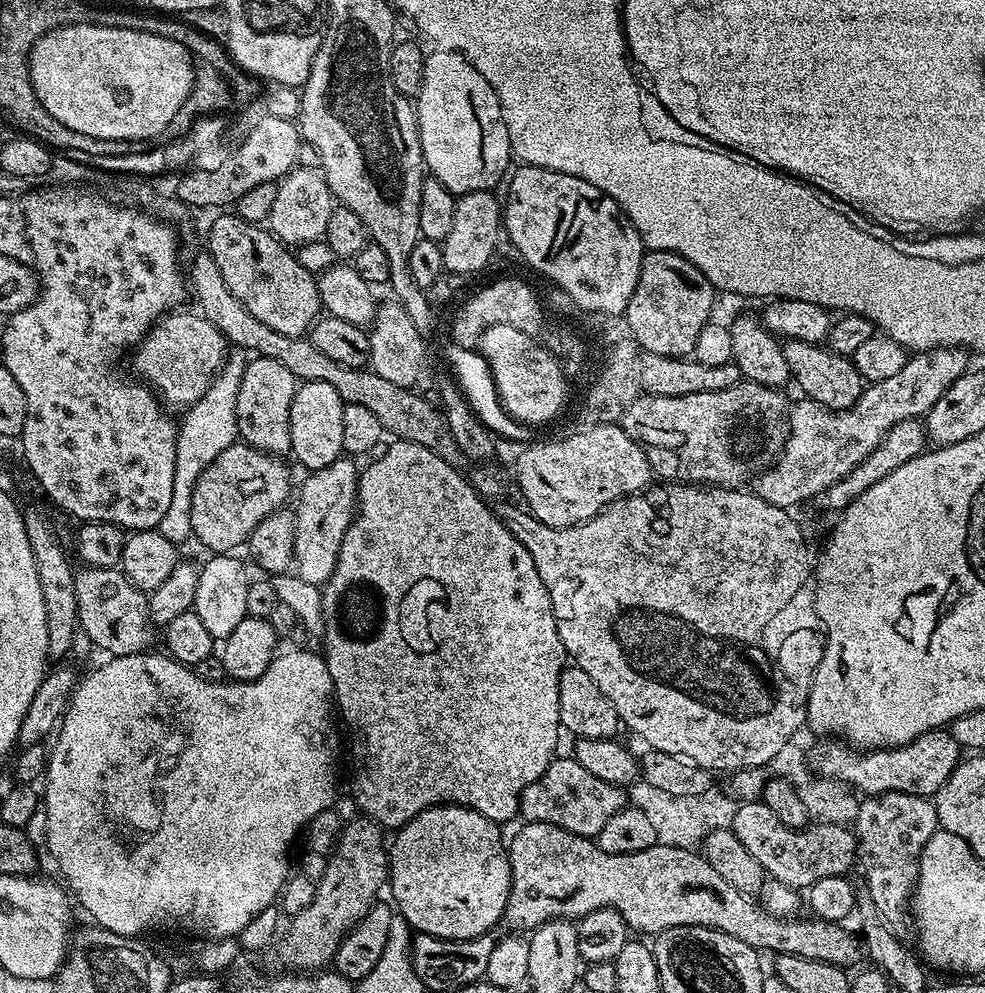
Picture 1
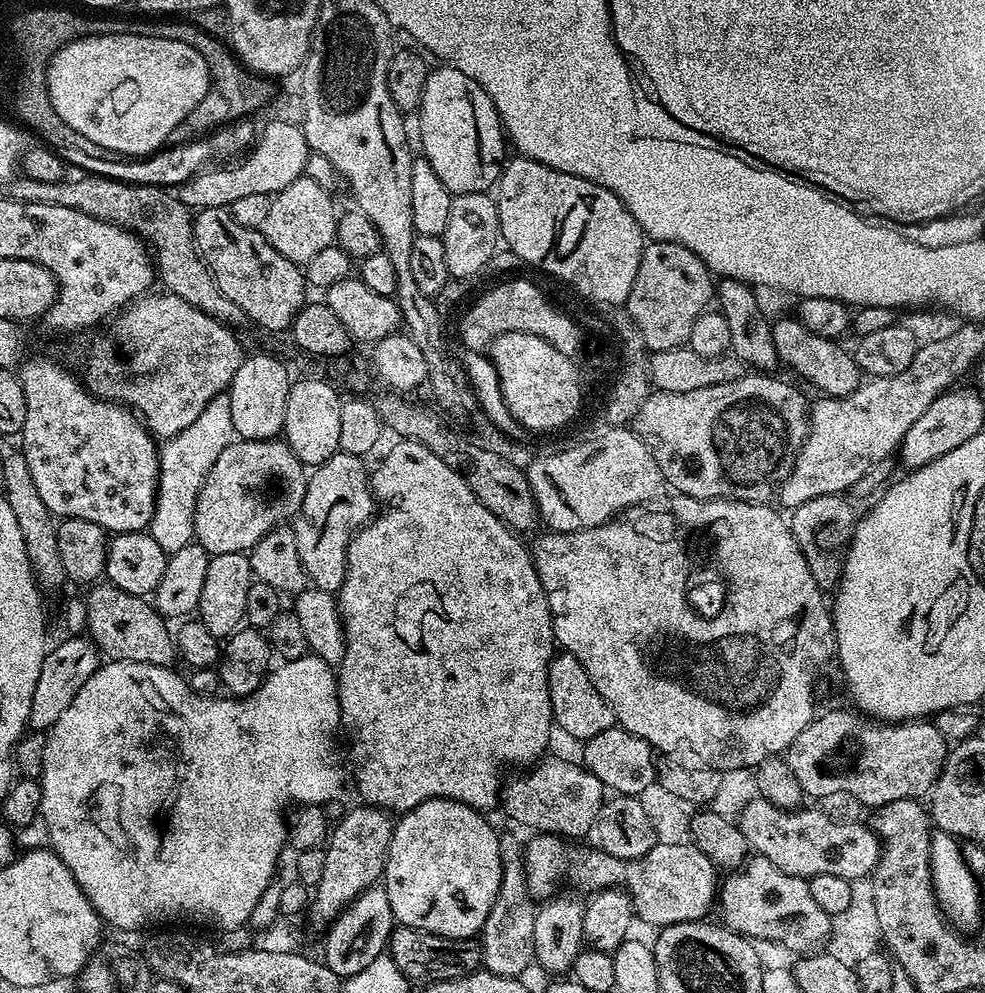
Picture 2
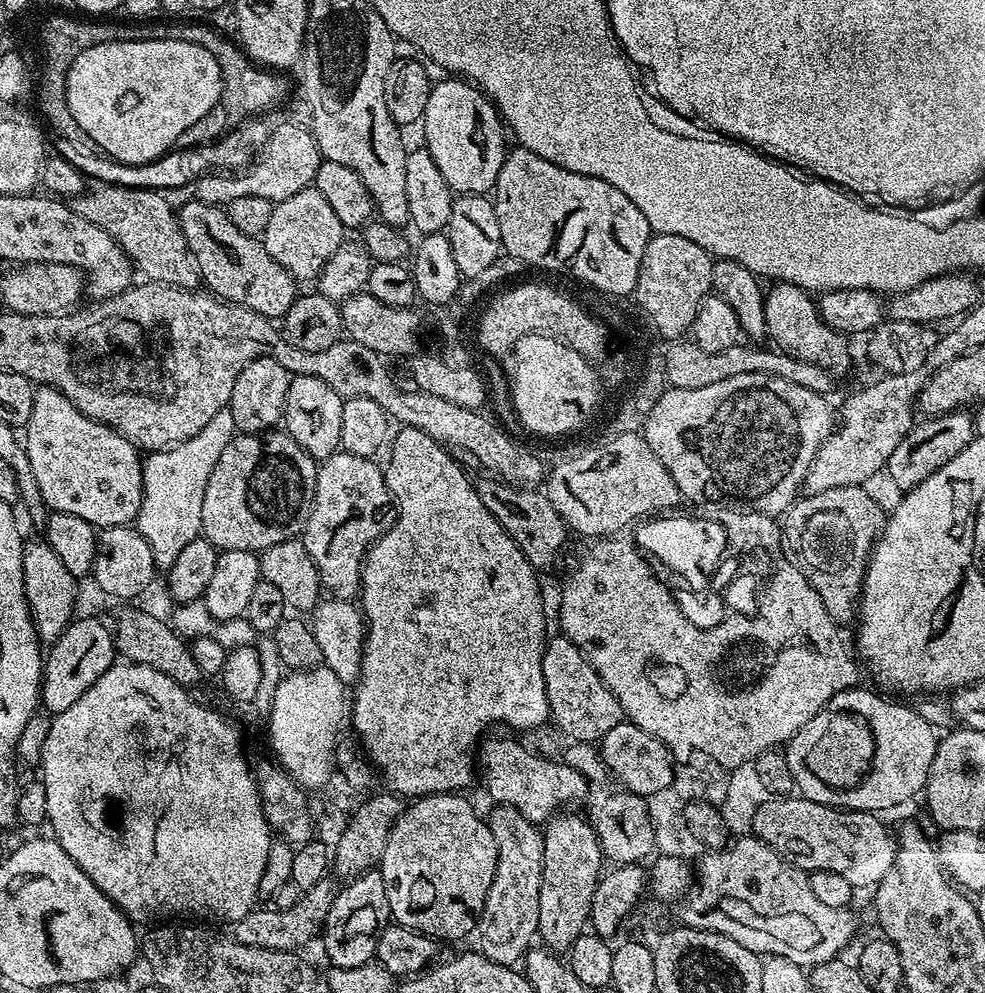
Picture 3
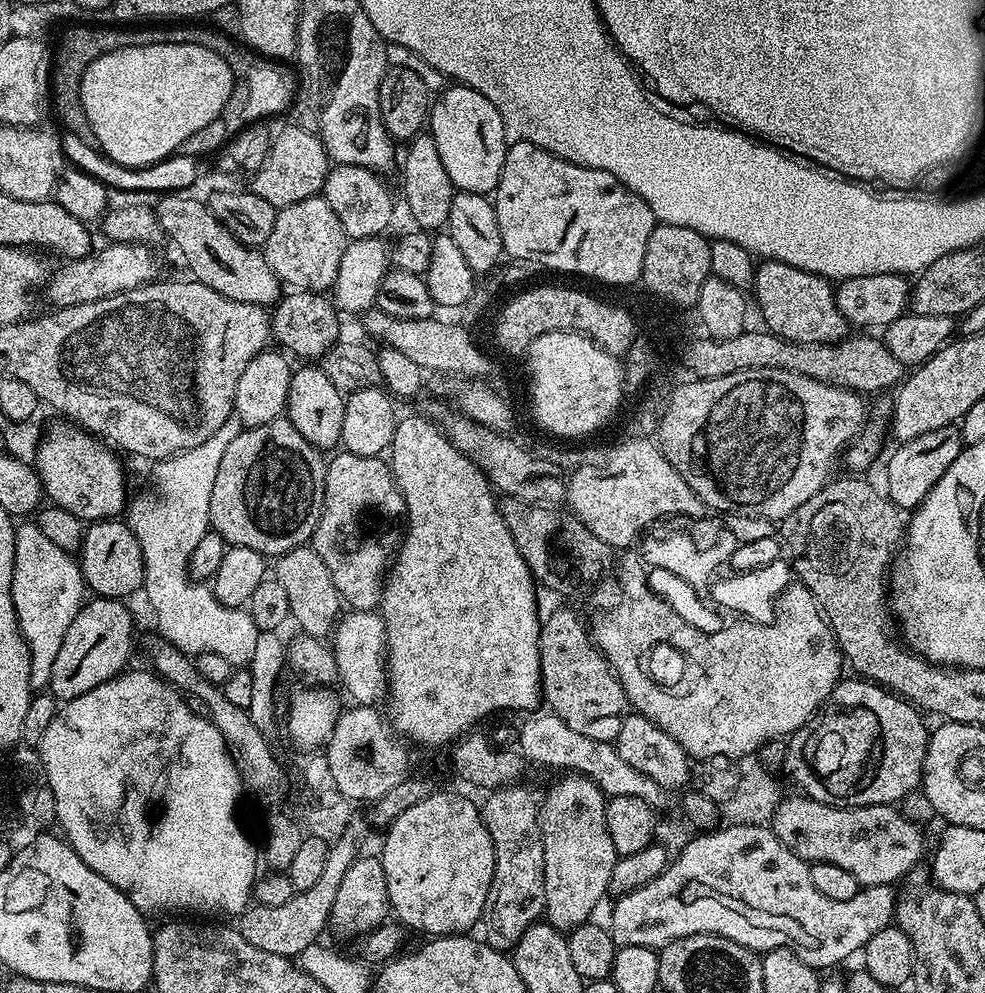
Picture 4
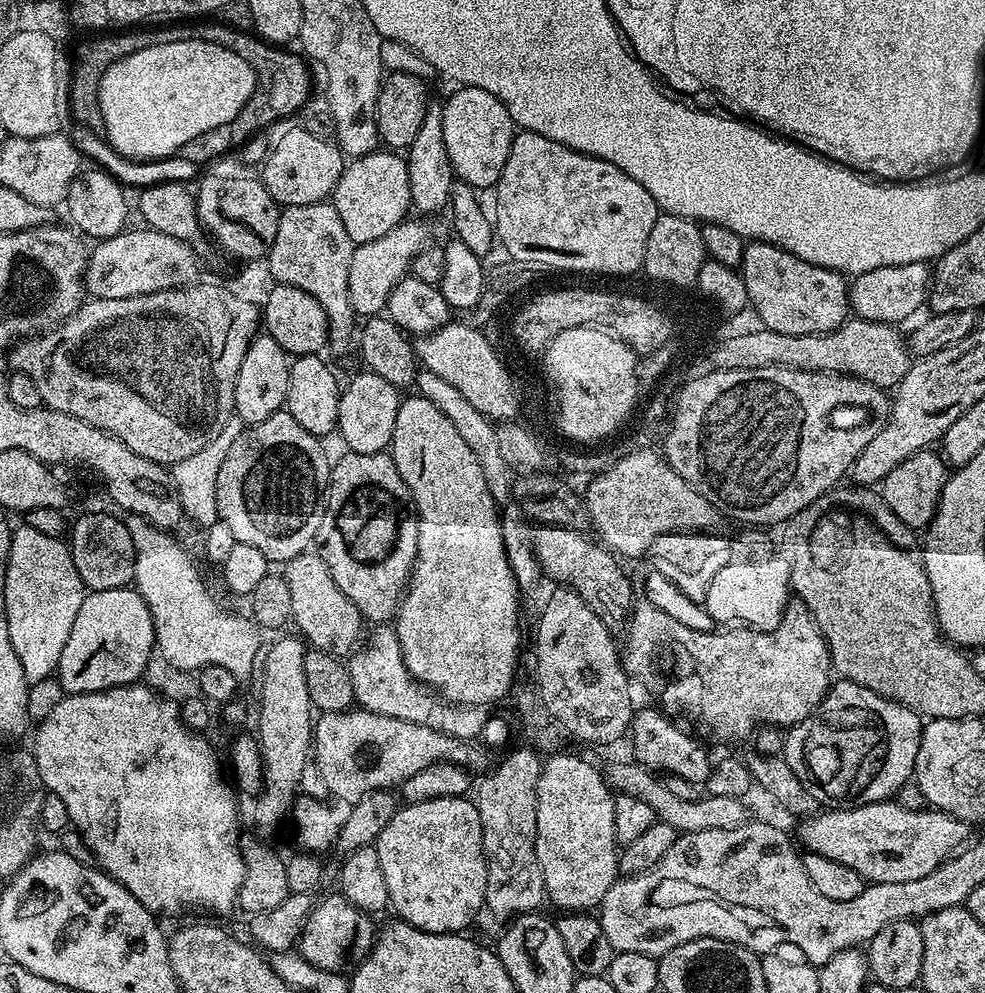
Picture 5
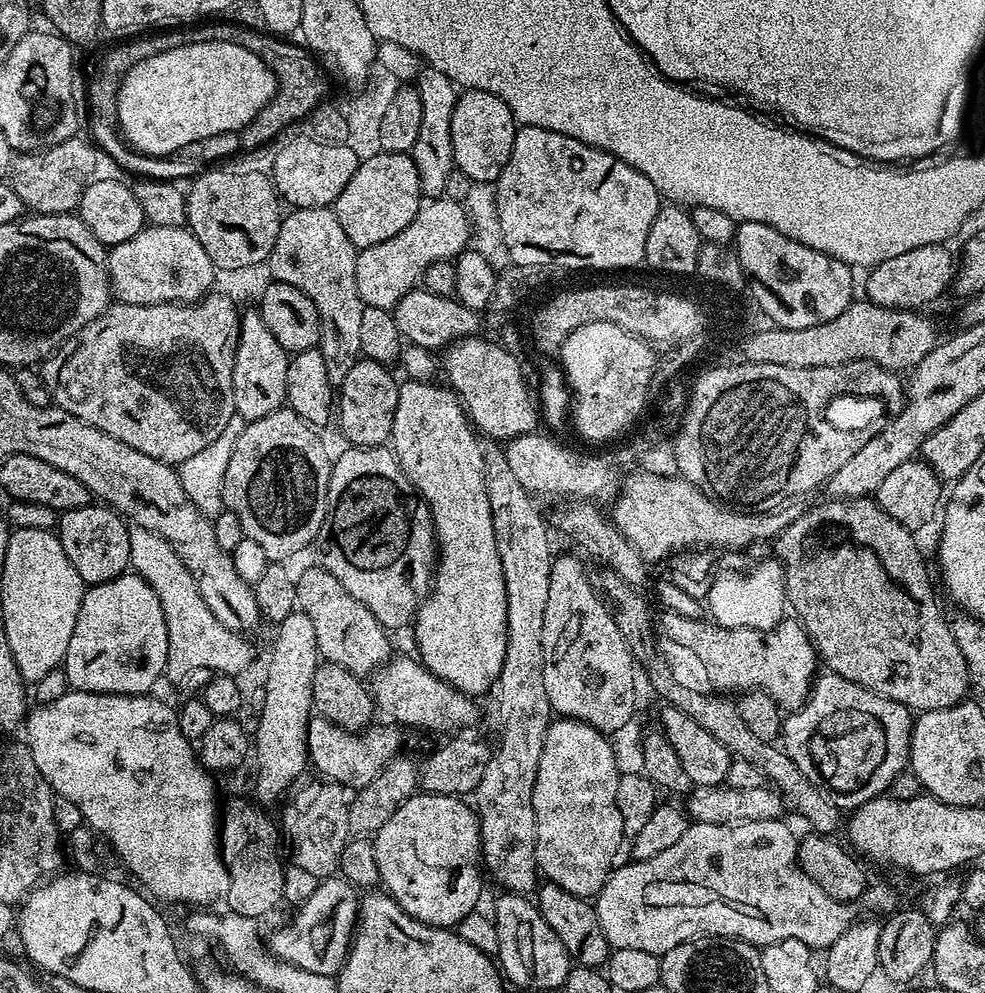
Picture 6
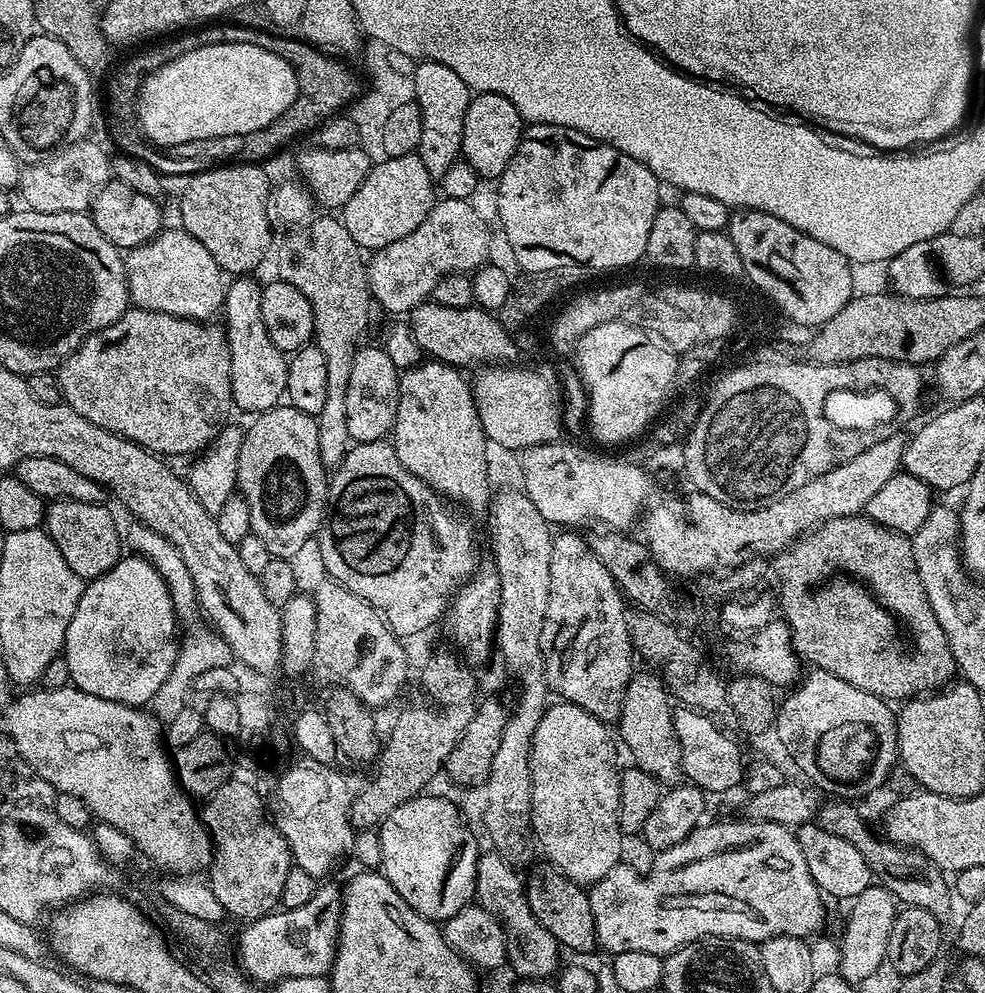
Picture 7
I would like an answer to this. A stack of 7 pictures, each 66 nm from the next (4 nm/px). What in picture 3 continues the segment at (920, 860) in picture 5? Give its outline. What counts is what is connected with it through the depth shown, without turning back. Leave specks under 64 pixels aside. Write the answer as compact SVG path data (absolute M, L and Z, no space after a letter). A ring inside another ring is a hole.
M780 794L761 802L750 832L803 872L834 870L834 874L842 874L853 889L871 889L880 883L896 857L895 835L888 833L880 820L883 819L874 812L831 808L829 804L805 800L799 794Z

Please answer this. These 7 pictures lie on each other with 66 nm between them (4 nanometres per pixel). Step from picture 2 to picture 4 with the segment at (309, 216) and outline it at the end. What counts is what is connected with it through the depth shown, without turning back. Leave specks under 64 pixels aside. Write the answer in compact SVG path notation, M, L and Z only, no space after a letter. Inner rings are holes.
M319 195L279 209L274 230L270 230L270 238L266 238L262 251L264 261L270 270L274 270L281 285L292 290L324 294L331 289L348 241L342 222L338 222L338 214L334 214L323 195Z

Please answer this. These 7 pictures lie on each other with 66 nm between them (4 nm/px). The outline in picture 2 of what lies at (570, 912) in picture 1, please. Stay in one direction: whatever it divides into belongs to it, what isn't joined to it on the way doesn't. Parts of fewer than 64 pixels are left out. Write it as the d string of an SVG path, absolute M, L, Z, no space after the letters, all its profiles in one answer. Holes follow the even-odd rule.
M536 834L531 837L533 840L529 842L529 844L525 843L522 848L522 859L524 861L524 873L526 874L526 878L528 879L528 892L534 897L537 901L544 902L549 898L555 897L557 895L556 887L560 884L560 879L563 876L569 876L570 879L573 880L574 883L577 884L578 887L581 888L582 891L595 894L605 888L621 888L623 891L627 892L628 896L632 900L632 910L633 913L637 917L640 916L645 920L648 924L653 924L653 929L659 930L665 928L666 926L670 926L671 924L681 924L682 922L686 922L687 920L704 920L707 917L707 912L711 910L713 911L714 905L718 900L718 876L716 880L716 875L718 875L718 869L715 864L712 863L712 859L709 858L706 854L702 854L702 850L698 850L696 848L695 843L687 842L684 844L678 845L666 845L657 842L652 849L646 854L642 854L642 858L638 858L637 860L619 860L618 858L614 858L610 854L606 854L605 852L600 851L599 848L595 846L589 846L589 848L575 848L575 843L569 842L565 837L559 834Z

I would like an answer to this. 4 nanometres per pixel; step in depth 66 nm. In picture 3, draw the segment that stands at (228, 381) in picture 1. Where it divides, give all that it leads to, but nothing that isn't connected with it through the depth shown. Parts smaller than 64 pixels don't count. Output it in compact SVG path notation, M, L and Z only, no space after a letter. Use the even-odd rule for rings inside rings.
M225 410L214 414L214 418L210 418L210 422L206 422L206 426L194 438L162 452L147 453L152 464L156 464L156 472L148 476L148 486L145 488L148 491L148 500L142 498L144 516L136 515L134 527L142 534L142 538L146 538L146 542L150 542L157 569L171 568L178 554L186 547L186 542L201 535L201 530L196 527L196 524L202 526L200 496L196 496L196 484L188 484L184 476L204 476L204 472L208 472L208 464L212 464L212 460L218 462L216 456L222 455L220 448L226 450L224 440L232 441L228 432L237 435L231 411Z

